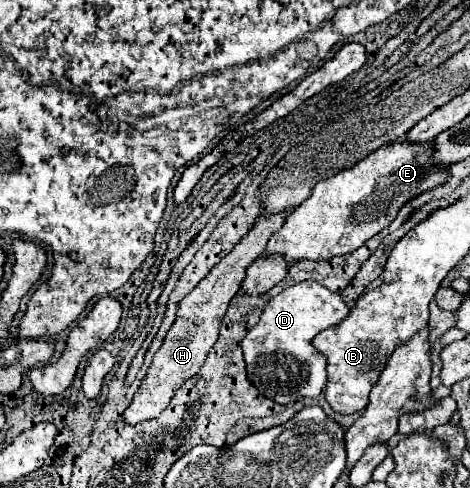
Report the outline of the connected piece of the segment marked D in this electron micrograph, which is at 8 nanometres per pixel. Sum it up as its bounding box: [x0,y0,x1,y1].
[243,281,349,405]

